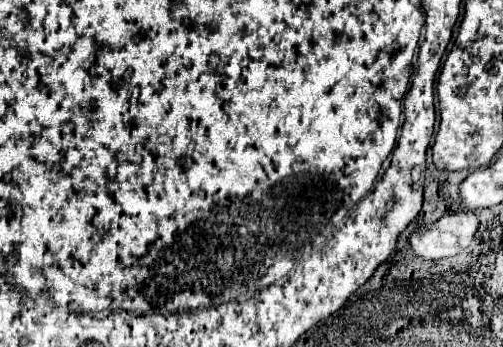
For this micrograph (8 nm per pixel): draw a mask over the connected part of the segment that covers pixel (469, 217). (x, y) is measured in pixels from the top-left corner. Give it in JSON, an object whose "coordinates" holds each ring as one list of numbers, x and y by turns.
{"coordinates":[[459,211,453,215,445,215,439,221,417,229,409,237,409,245,413,255,433,261,443,257,453,257,461,253,477,231,479,219,473,211]]}

